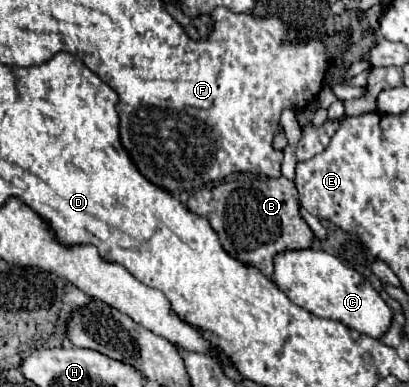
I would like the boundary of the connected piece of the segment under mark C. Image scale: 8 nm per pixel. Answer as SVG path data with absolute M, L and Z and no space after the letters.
M289 250L285 254L277 254L275 258L275 284L289 296L289 300L307 312L319 318L337 320L365 336L381 338L393 320L393 310L379 296L379 292L371 286L367 278L363 278L353 268L345 266L339 258L327 254L325 250Z

